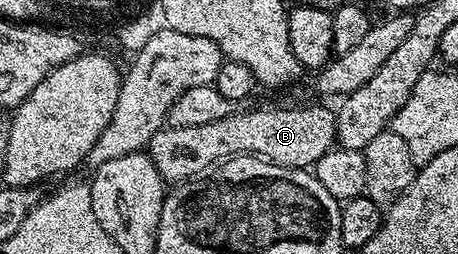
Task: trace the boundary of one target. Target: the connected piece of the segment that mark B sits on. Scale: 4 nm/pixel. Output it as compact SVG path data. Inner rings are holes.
M297 105L294 109L234 111L223 119L215 119L215 123L202 123L200 127L166 127L149 140L147 152L166 183L189 183L225 158L242 155L261 157L279 167L309 169L336 145L336 112L325 105Z

